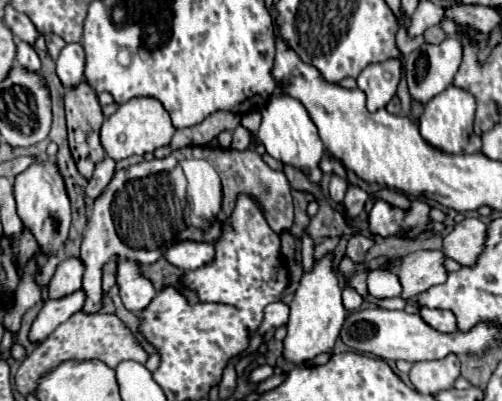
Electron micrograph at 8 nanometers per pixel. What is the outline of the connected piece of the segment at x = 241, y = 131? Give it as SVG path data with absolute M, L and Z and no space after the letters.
M236 127L234 133L232 133L232 145L230 149L236 149L236 151L244 151L250 147L250 131L244 129L244 127Z

